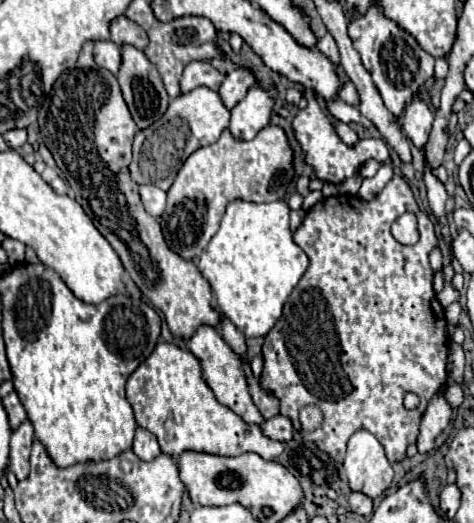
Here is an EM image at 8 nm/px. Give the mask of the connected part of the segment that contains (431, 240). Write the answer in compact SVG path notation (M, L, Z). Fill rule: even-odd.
M393 177L385 189L371 201L363 201L359 199L357 195L335 195L335 197L327 197L327 199L321 199L315 207L311 207L307 211L307 217L305 221L301 223L301 227L293 233L293 241L307 253L309 257L309 267L305 271L305 275L301 277L301 281L297 283L297 287L293 289L289 301L285 303L283 307L283 315L281 319L275 323L275 327L265 335L265 343L263 343L263 359L265 359L265 367L263 367L263 373L261 373L261 385L271 391L279 401L281 401L281 415L287 415L295 429L303 435L303 439L311 439L321 451L329 453L333 461L343 461L345 457L345 445L349 441L349 437L359 431L359 429L367 429L371 431L379 441L381 445L385 447L385 455L389 459L389 463L395 463L395 461L401 461L405 459L405 451L411 443L417 441L419 437L419 423L423 419L423 411L427 409L429 401L433 399L433 395L447 383L447 359L449 359L449 335L447 335L447 321L445 321L445 313L443 313L443 307L441 303L437 301L435 297L435 291L433 291L433 269L429 265L429 251L437 245L437 237L435 237L435 229L433 229L433 223L429 219L427 213L423 213L419 209L419 205L415 203L415 197L407 185L407 181L403 177ZM405 211L411 211L415 213L417 217L417 223L419 223L419 243L415 245L401 245L399 241L393 239L391 235L391 225L393 221L403 215ZM405 393L415 393L419 397L419 407L415 409L405 409L403 405L403 397ZM307 405L315 405L321 409L323 413L323 423L319 429L315 431L305 431L299 423L299 411Z

